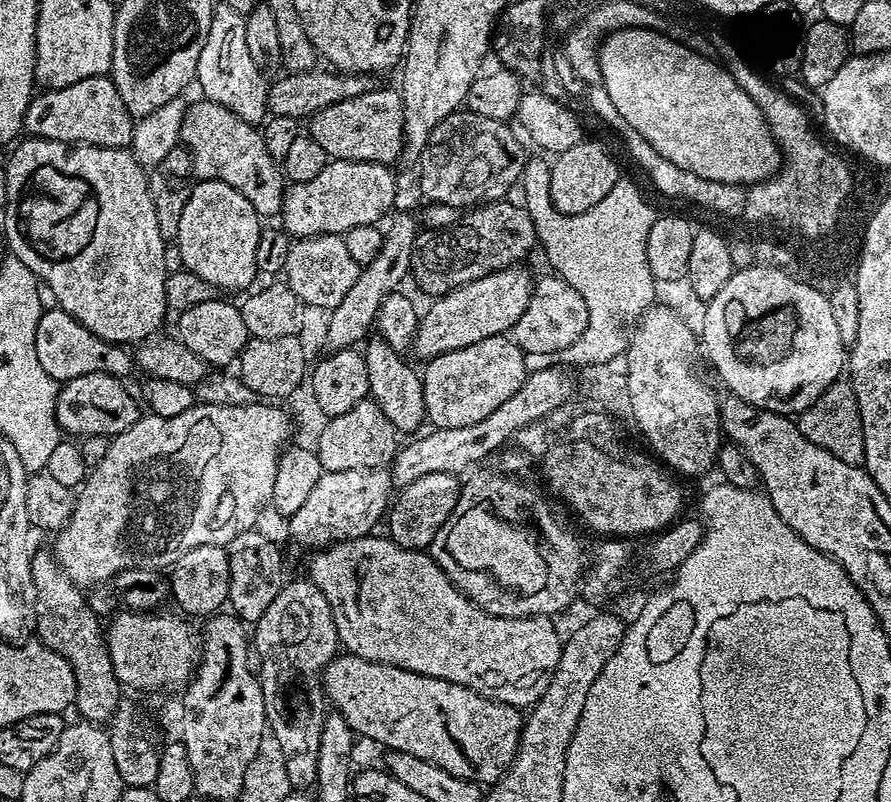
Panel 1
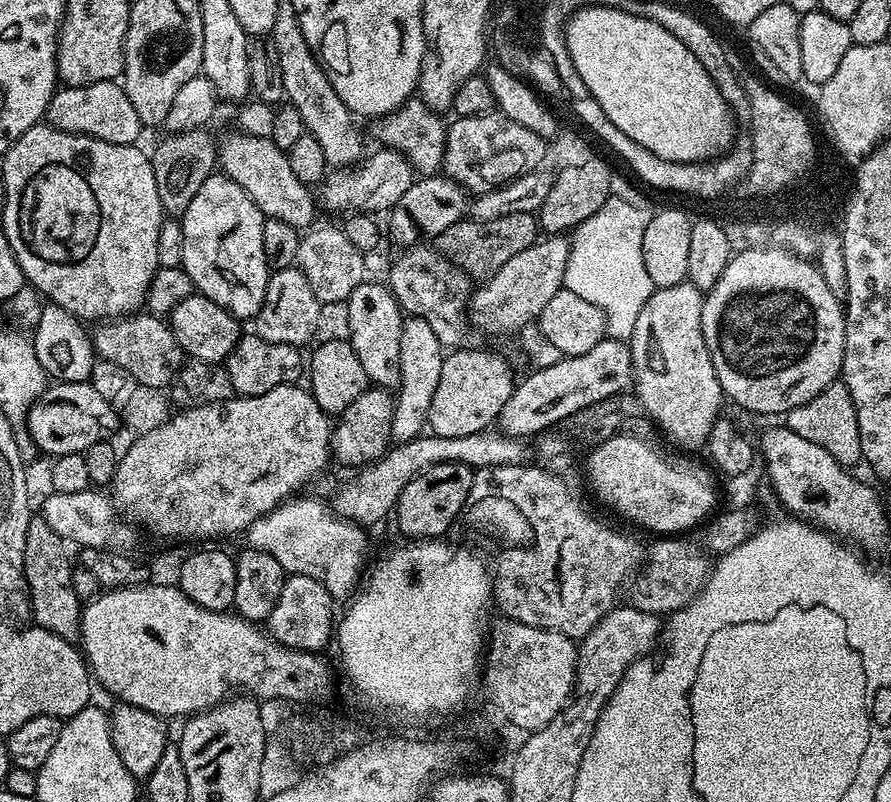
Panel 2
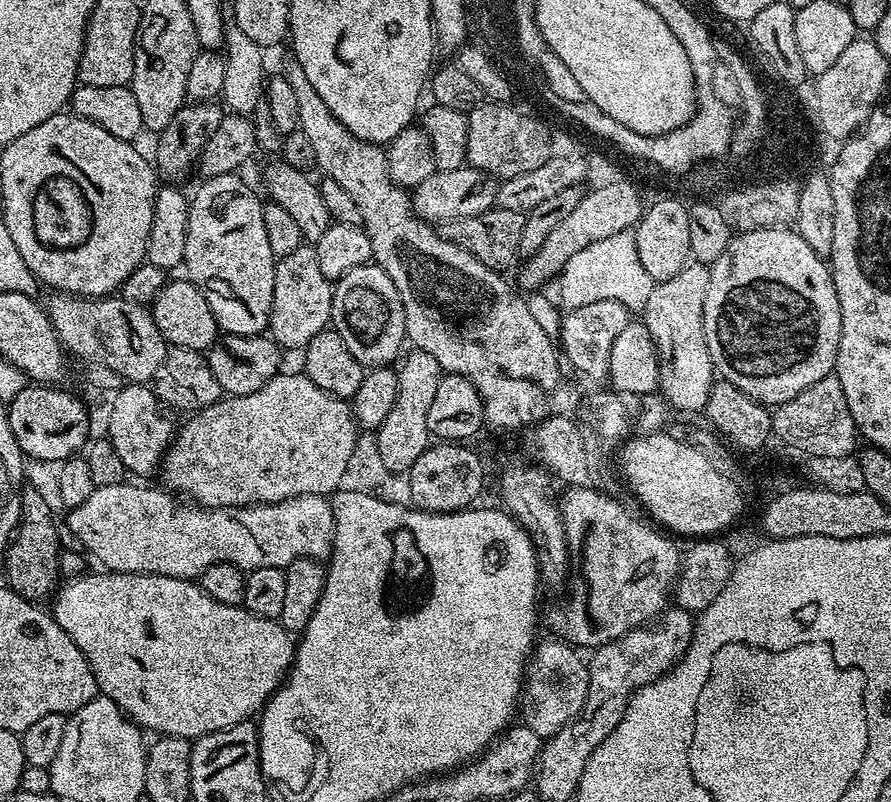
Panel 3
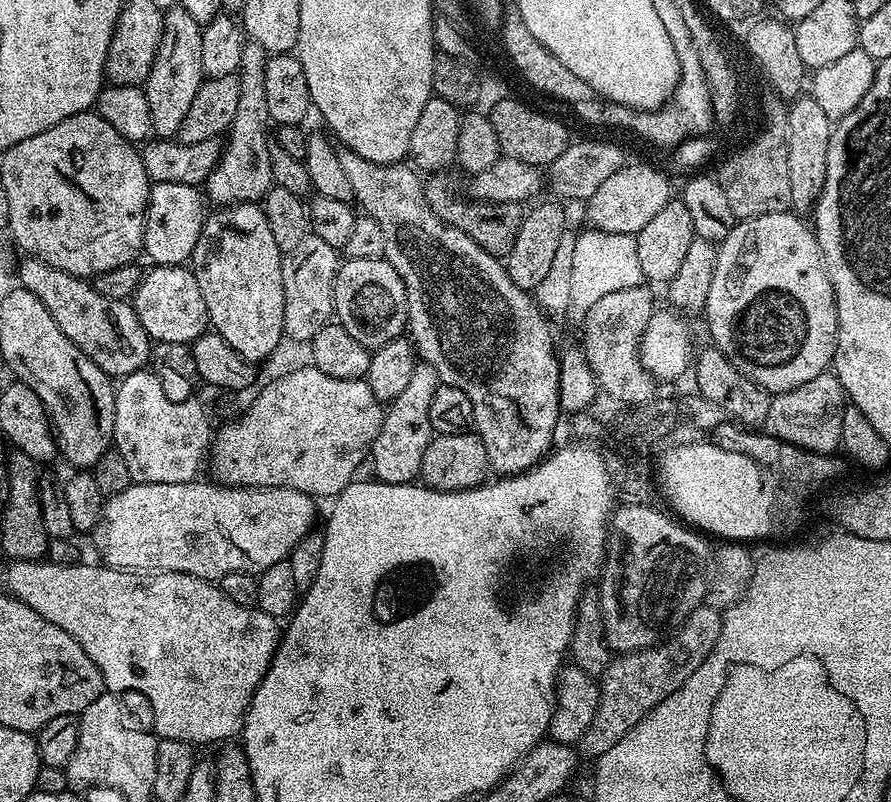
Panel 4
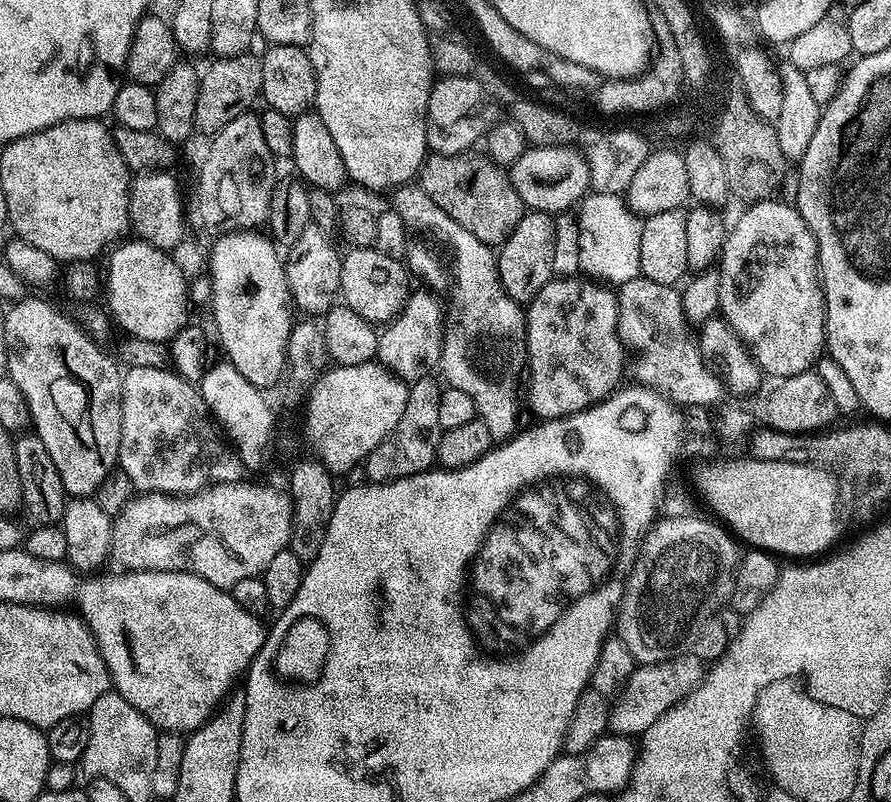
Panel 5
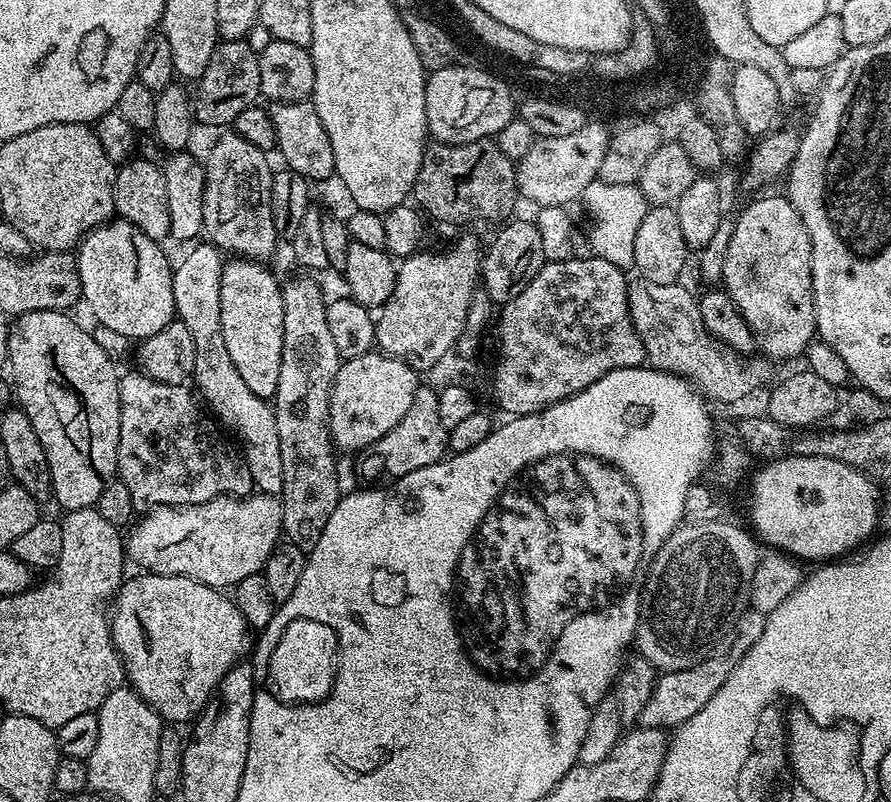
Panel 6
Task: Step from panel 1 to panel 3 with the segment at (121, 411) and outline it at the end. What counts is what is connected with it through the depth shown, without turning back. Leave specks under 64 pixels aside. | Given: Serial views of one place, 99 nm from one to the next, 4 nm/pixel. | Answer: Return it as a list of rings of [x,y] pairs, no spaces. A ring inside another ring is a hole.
[[[26,386],[6,405],[10,430],[25,457],[63,462],[75,457],[89,443],[87,406],[74,393],[63,392],[60,386]]]

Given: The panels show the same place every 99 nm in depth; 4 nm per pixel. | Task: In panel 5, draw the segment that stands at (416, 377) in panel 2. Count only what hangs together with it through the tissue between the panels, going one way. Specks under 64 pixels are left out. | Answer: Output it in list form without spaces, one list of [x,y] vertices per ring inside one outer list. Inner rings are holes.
[[[431,375],[421,380],[411,381],[406,398],[406,410],[402,410],[402,418],[398,426],[382,443],[368,455],[362,465],[367,479],[374,484],[389,484],[391,480],[401,480],[419,472],[427,472],[437,463],[436,451],[441,436],[438,422],[438,398],[442,388],[432,381]]]

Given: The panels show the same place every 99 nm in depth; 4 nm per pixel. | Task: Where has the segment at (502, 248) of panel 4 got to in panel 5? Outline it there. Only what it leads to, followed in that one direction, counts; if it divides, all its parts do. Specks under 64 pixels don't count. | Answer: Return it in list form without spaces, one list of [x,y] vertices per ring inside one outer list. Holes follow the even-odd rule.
[[[469,150],[453,156],[429,155],[418,173],[418,183],[434,203],[442,206],[462,230],[470,230],[478,242],[499,246],[510,238],[514,226],[524,216],[525,204],[511,186],[509,173],[479,151]]]

